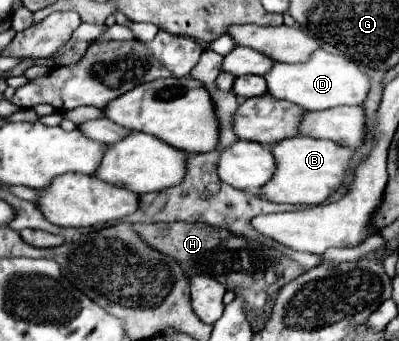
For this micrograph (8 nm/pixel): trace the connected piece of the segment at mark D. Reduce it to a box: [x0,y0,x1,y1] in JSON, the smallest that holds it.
[264,50,370,110]

